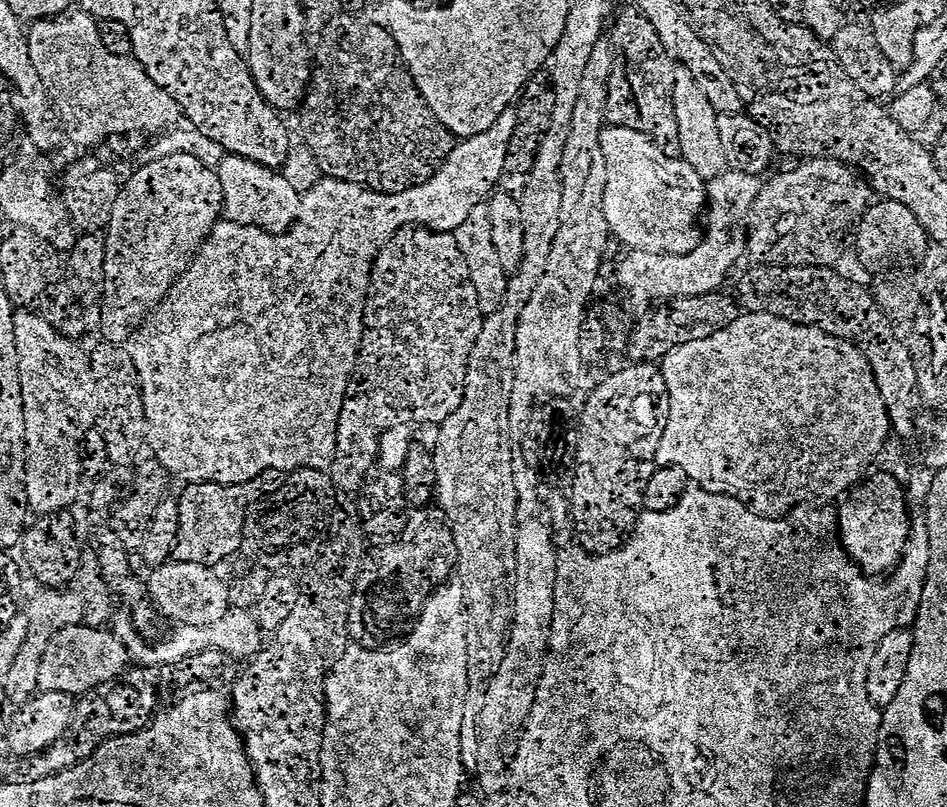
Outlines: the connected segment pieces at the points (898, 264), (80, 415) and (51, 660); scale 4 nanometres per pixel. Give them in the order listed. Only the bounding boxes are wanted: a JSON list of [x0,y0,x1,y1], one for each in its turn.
[[856,200,930,276],[14,311,97,514],[38,627,129,694]]

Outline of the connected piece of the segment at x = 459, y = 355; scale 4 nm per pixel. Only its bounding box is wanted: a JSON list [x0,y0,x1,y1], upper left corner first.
[348,226,485,422]

